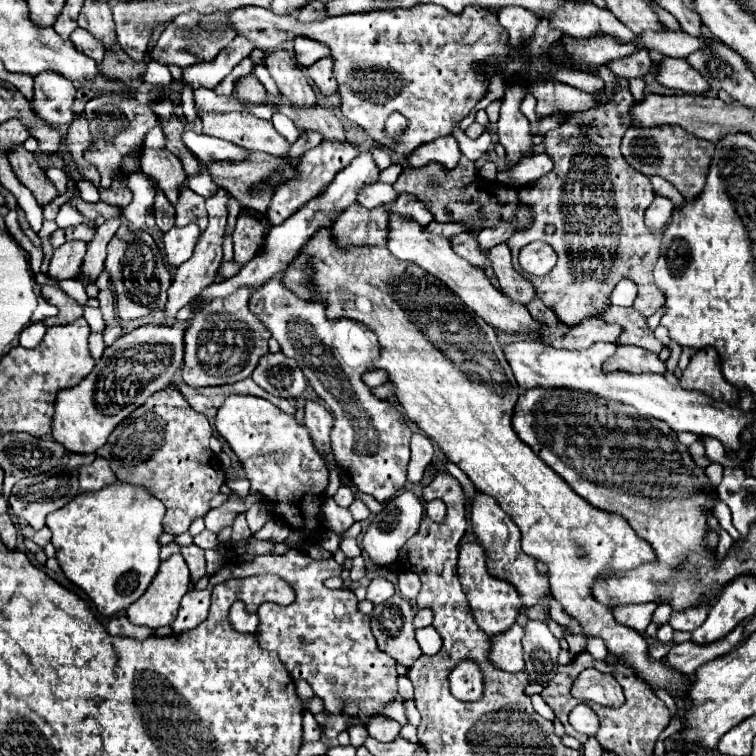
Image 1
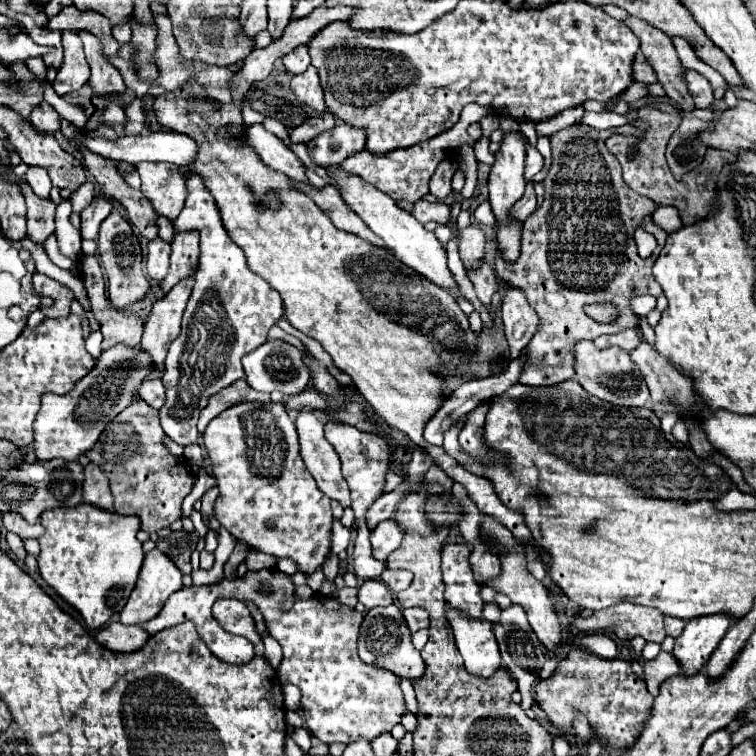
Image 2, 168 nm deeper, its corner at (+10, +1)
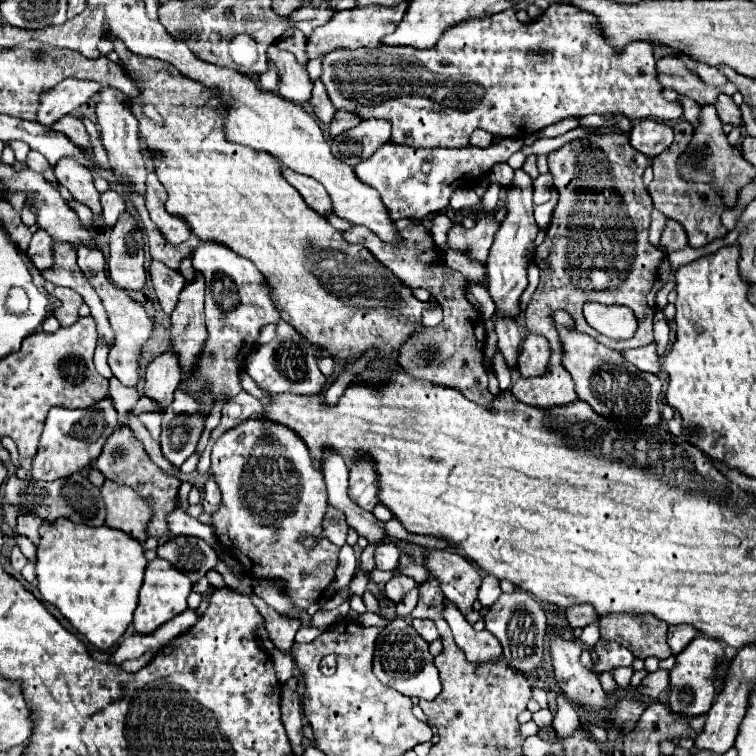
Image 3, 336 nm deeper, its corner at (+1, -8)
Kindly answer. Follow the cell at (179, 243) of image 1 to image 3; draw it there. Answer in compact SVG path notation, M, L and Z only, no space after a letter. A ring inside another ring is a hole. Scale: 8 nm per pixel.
M157 260L151 262L149 274L151 274L155 294L163 306L163 312L171 314L171 310L177 302L177 296L179 296L181 288L185 286L185 278L181 276L181 272L175 272L173 268L167 268L163 262L157 262Z

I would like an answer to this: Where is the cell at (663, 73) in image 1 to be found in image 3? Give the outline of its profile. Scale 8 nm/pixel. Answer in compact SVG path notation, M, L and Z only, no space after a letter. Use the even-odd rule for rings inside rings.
M727 94L717 96L715 108L717 108L717 114L719 114L719 120L721 120L721 122L729 122L729 124L733 124L733 126L739 126L739 124L741 124L741 112L739 112L739 108L733 104L731 96L727 96Z

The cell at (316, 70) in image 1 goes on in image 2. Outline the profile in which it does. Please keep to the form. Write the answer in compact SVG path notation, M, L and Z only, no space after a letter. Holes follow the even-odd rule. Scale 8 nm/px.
M312 65L304 73L292 77L292 91L294 91L294 95L298 97L298 101L302 105L306 105L306 107L310 107L310 109L314 109L318 113L326 111L318 71L314 71Z

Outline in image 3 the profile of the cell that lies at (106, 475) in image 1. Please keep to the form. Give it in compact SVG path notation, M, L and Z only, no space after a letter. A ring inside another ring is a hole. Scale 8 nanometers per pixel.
M105 480L105 484L101 486L101 496L107 508L105 524L127 532L139 542L145 542L145 530L147 522L151 520L151 508L143 504L143 500L131 488L115 484L111 480Z

